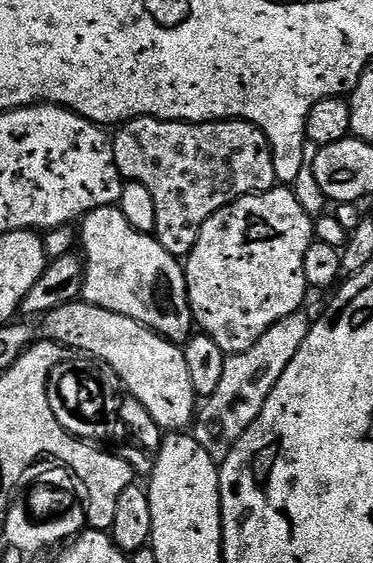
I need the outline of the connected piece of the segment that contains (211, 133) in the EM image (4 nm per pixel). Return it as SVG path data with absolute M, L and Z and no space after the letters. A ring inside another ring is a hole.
M132 119L123 124L112 139L114 161L120 170L120 178L146 185L154 196L154 210L158 217L156 240L166 249L166 253L177 257L187 257L202 233L202 224L218 209L230 205L247 195L261 195L277 186L276 170L272 146L253 123L245 119L221 119L211 123L178 123L170 119Z

